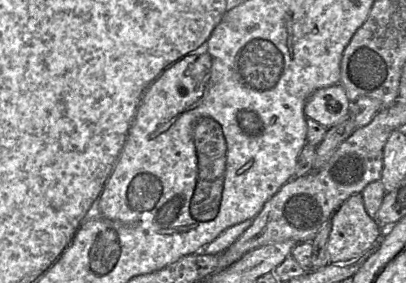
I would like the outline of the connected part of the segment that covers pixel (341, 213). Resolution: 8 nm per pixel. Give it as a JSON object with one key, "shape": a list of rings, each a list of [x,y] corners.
{"shape":[[[361,193],[346,199],[332,215],[331,222],[332,228],[327,243],[330,263],[346,263],[359,258],[374,249],[382,238],[381,225],[366,212]]]}

